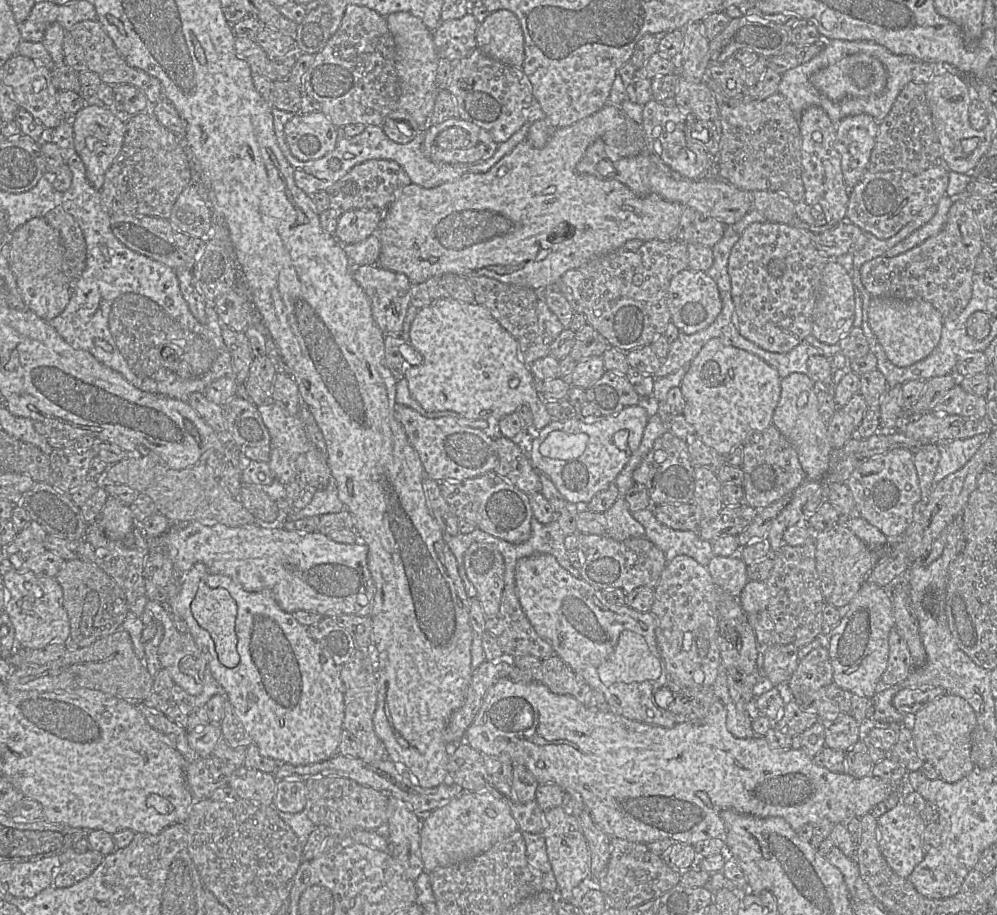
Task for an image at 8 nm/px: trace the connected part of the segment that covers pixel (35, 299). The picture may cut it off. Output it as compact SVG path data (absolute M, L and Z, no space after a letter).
M36 217L12 233L10 244L10 268L26 309L45 321L57 317L68 305L73 292L72 282L62 269L64 248L59 232L44 217Z

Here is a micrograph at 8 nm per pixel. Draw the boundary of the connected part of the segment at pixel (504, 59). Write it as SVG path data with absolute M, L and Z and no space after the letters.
M510 10L491 12L476 31L477 48L502 63L522 68L524 34L517 16Z

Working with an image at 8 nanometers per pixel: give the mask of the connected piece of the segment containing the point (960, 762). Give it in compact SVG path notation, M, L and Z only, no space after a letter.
M950 693L925 704L910 720L919 757L932 764L939 778L948 783L961 780L975 767L971 759L971 742L976 725L976 715L970 704L962 697Z

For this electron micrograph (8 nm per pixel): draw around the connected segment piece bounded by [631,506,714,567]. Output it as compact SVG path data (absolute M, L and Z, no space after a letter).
M651 506L632 512L631 515L643 525L644 537L664 553L667 563L678 555L686 555L707 567L714 557L712 542L702 539L697 531L675 530L660 523Z

